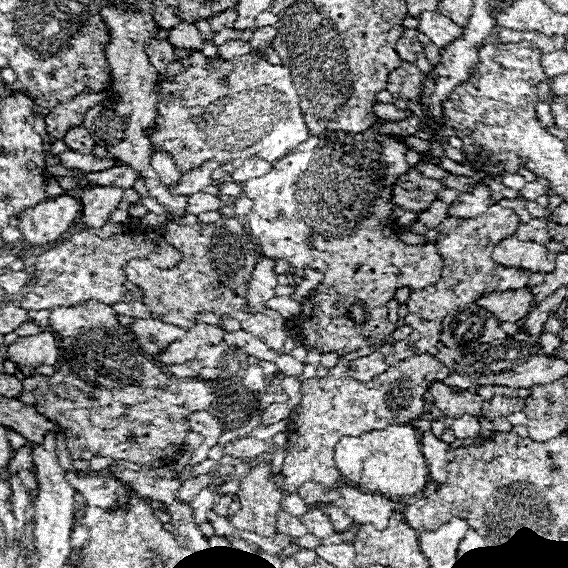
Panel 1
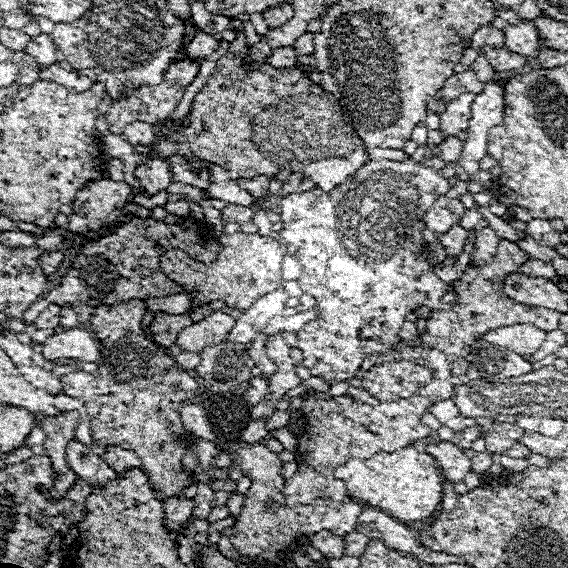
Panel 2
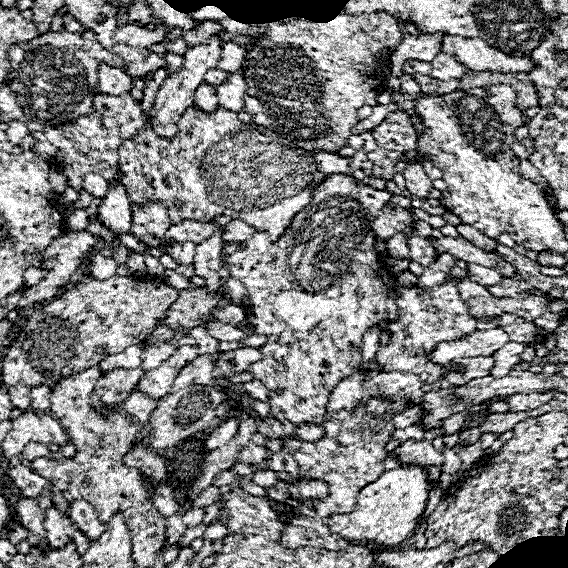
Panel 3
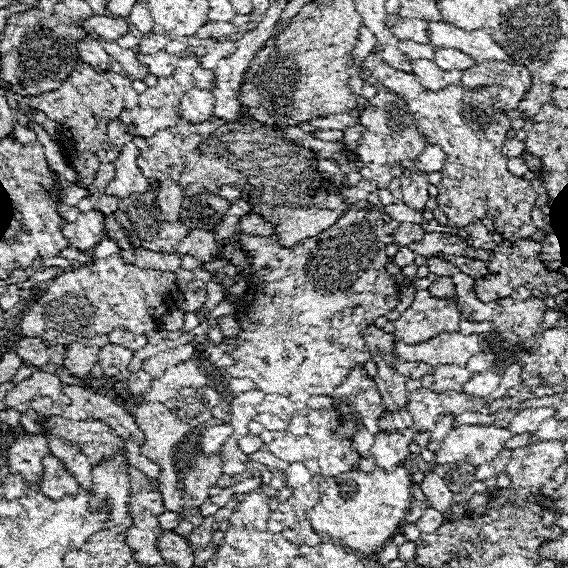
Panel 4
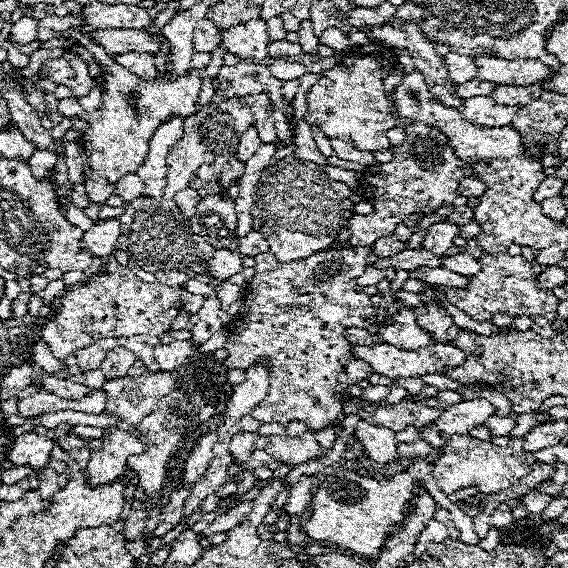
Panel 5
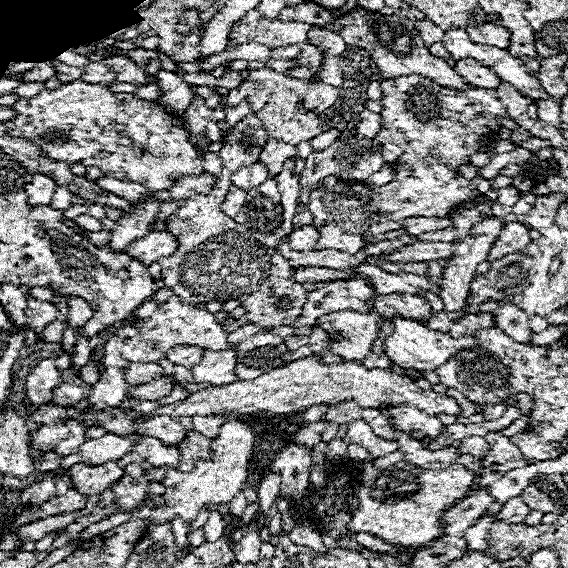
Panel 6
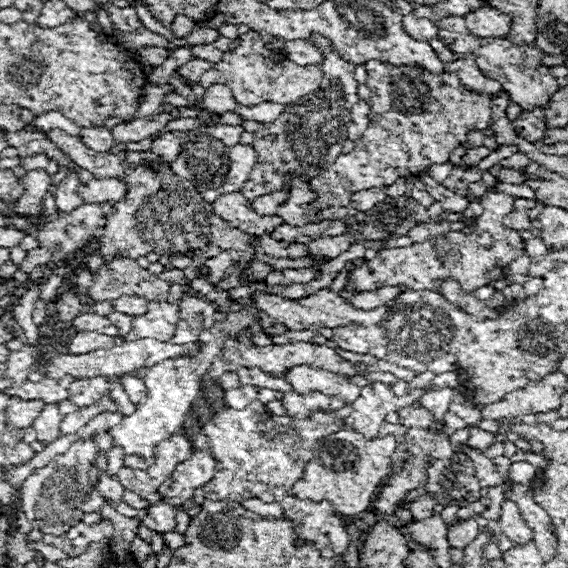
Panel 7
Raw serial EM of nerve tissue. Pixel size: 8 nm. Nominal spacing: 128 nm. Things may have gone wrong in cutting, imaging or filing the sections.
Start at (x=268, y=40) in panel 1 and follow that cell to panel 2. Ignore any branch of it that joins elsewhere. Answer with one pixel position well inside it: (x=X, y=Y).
(x=304, y=46)

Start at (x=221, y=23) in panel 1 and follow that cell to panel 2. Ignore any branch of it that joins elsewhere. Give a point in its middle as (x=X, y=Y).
(x=274, y=18)

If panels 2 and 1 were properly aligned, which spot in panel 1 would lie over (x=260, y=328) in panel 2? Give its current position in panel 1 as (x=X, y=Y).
(x=246, y=325)

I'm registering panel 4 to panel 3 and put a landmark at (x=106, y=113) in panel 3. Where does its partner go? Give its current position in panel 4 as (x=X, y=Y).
(x=95, y=97)

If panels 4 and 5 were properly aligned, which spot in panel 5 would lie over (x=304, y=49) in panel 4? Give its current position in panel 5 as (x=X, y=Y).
(x=348, y=83)

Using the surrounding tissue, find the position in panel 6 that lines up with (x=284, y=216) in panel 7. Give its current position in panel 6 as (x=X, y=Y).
(x=331, y=246)

